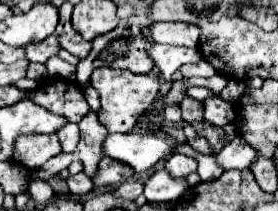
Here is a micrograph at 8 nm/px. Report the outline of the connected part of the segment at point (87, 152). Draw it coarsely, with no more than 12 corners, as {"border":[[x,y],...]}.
{"border":[[96,113],[80,121],[80,143],[66,159],[80,159],[88,177],[104,159],[104,137]]}

